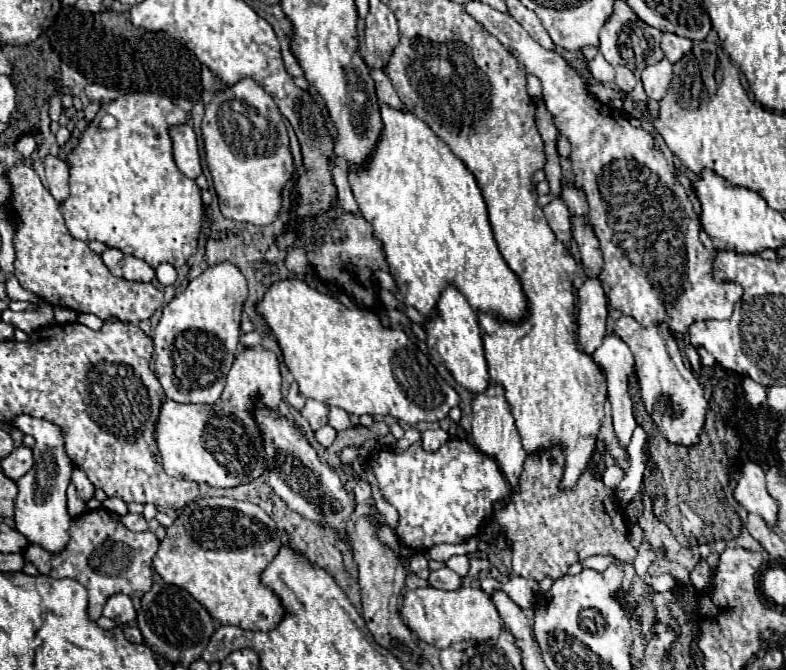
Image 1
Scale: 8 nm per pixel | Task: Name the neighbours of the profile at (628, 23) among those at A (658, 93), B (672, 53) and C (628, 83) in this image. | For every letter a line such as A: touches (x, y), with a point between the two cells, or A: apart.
A: touches (651, 64)
B: touches (660, 45)
C: touches (624, 66)

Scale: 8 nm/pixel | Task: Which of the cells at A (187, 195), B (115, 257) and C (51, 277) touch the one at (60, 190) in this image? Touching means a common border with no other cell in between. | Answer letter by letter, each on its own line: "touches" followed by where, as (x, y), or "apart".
A: touches (68, 183)
B: apart
C: touches (51, 194)

